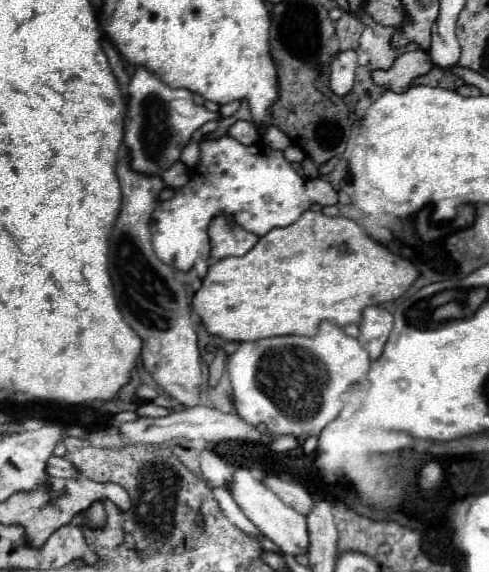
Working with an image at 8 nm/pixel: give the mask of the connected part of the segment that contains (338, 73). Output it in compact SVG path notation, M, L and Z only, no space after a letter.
M355 49L341 51L341 53L337 53L337 57L333 57L333 61L329 65L329 69L331 69L329 87L335 95L343 97L351 91L353 79L355 79L355 67L357 67L357 51Z

